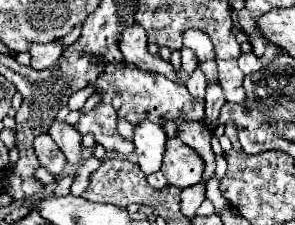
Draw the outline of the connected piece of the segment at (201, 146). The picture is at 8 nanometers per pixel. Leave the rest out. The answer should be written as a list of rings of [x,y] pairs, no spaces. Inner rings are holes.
[[[180,122],[178,124],[178,138],[192,146],[206,162],[206,170],[204,170],[204,182],[208,182],[208,178],[214,174],[214,152],[210,146],[210,138],[212,134],[206,130],[206,126],[202,122]]]

